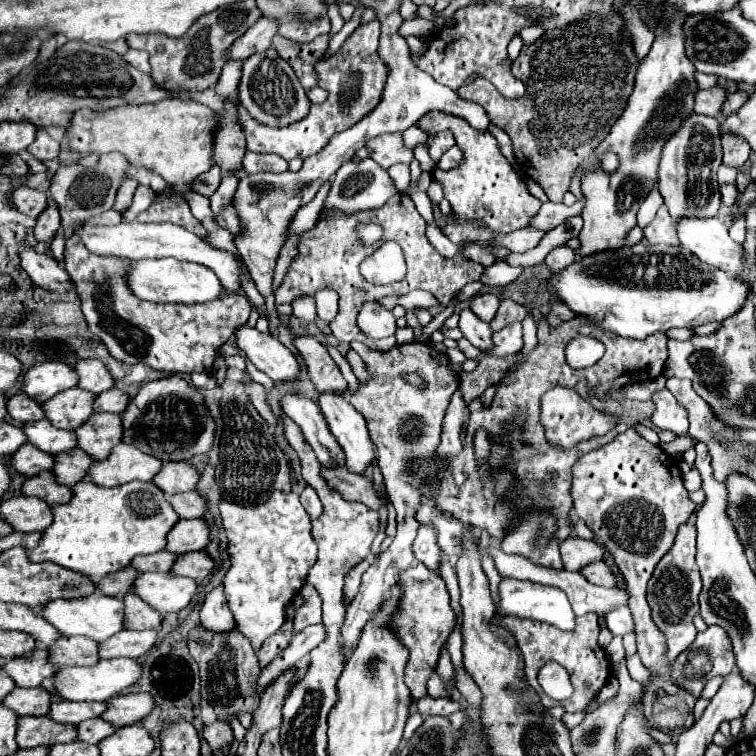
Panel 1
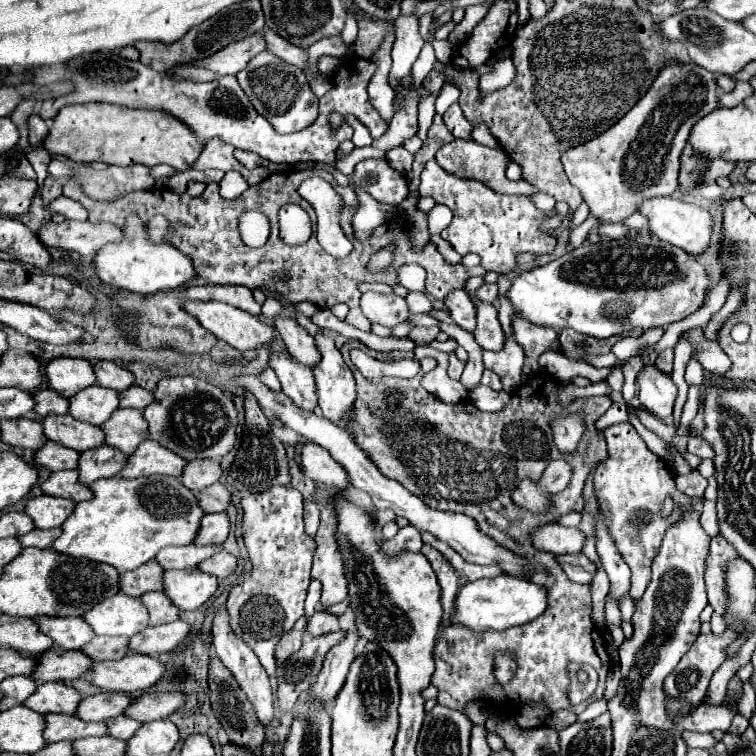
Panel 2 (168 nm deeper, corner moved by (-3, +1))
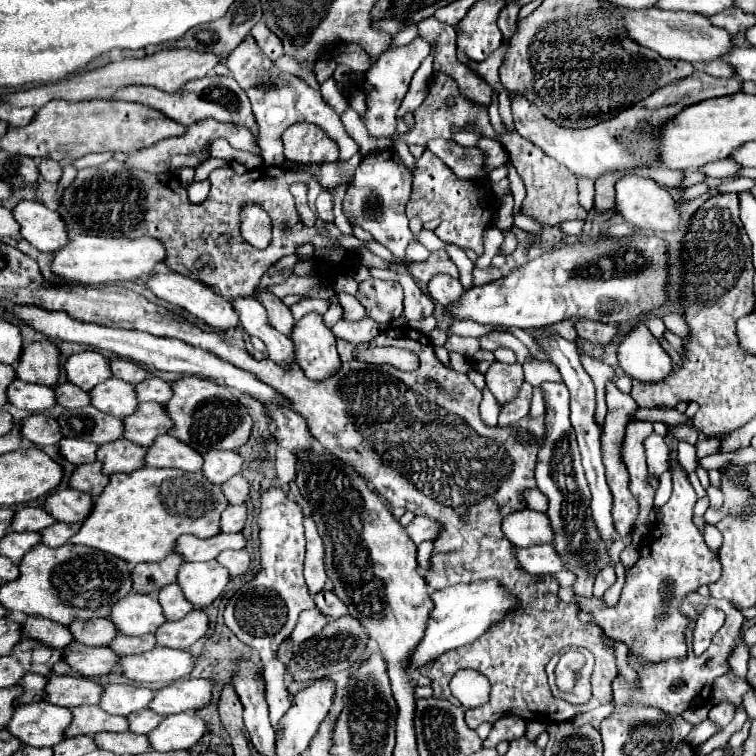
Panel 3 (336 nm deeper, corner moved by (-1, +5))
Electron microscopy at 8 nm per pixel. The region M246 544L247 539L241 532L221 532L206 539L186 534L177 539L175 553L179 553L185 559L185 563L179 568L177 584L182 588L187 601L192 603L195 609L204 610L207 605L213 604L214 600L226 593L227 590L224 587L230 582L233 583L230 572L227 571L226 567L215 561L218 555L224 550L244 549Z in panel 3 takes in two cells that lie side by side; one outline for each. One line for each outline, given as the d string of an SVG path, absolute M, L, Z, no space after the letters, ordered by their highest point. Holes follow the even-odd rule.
M221 532L206 539L186 534L175 542L175 553L182 555L185 562L206 562L216 560L224 550L244 549L246 544L247 539L241 532Z
M215 560L185 562L179 568L177 579L187 601L198 610L204 610L226 593L224 587L230 582L233 583L230 572Z

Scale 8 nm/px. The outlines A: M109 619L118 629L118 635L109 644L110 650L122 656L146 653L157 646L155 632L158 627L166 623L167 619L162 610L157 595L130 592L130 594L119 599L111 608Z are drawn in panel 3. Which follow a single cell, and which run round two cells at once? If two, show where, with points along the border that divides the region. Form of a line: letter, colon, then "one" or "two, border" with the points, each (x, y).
A: two, border (119, 632), (130, 635), (154, 634)

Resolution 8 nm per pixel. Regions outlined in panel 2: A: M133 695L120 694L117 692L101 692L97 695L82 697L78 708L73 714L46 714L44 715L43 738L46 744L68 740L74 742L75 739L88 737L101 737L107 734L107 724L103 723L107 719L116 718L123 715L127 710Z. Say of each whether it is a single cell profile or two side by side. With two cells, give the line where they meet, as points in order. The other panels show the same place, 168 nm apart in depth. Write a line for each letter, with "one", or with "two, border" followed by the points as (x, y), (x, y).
A: two, border (72, 714), (85, 721), (102, 722)

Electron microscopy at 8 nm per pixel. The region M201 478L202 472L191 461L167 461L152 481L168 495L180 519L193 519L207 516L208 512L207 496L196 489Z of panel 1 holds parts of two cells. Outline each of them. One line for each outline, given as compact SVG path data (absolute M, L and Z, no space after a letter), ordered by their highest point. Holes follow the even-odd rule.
M167 461L163 463L160 472L152 481L166 495L173 496L181 492L196 490L201 478L202 472L191 461Z
M197 489L168 496L168 500L172 503L180 519L193 519L207 516L207 496L199 494Z

